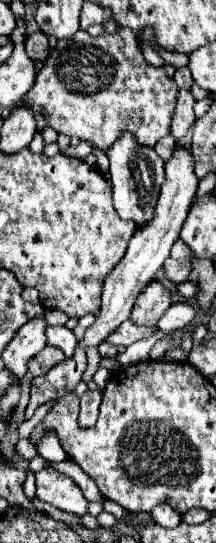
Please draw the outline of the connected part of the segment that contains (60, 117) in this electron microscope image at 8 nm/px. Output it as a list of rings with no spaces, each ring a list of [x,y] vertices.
[[[121,29],[117,33],[103,33],[99,37],[91,37],[87,31],[77,31],[71,39],[57,41],[57,47],[37,75],[29,97],[25,97],[21,105],[29,105],[33,109],[39,131],[49,125],[57,133],[91,141],[105,151],[123,131],[131,131],[143,145],[155,145],[161,137],[165,137],[171,127],[177,91],[179,87],[173,77],[167,77],[161,67],[153,67],[141,57],[141,49],[133,31]]]

